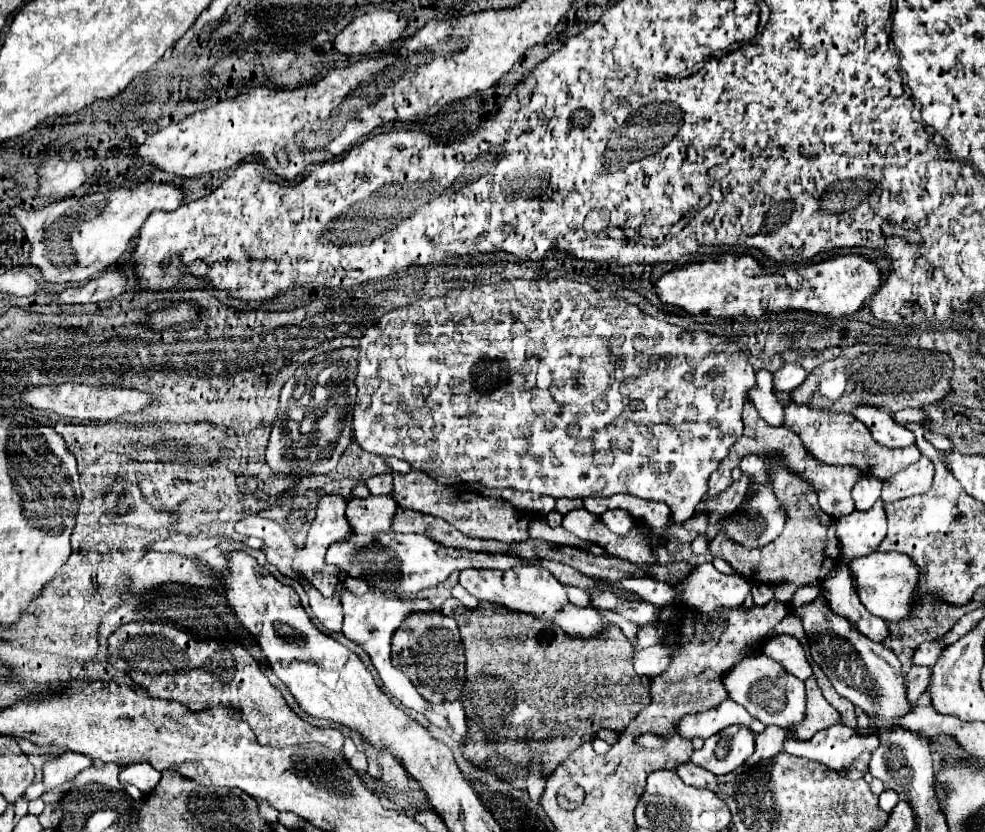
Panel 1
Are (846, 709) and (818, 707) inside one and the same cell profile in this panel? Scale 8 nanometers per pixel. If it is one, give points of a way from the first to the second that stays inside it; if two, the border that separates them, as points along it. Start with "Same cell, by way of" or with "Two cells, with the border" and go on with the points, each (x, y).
Two cells, with the border (814, 677), (824, 698), (841, 714), (841, 723)

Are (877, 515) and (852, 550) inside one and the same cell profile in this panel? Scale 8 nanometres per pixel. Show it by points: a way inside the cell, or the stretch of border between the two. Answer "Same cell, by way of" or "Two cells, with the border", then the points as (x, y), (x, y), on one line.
Same cell, by way of (866, 533)

